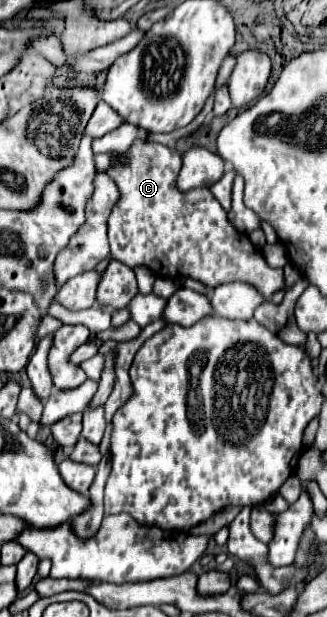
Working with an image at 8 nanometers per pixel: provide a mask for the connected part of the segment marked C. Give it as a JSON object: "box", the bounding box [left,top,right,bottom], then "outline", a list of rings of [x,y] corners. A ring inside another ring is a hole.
{"box":[106,140,284,300],"outline":[[[136,140],[126,154],[128,162],[124,166],[114,166],[106,174],[116,182],[120,188],[120,200],[112,208],[110,220],[108,220],[108,240],[112,248],[112,258],[126,264],[128,268],[136,266],[148,266],[156,276],[164,276],[164,268],[170,278],[194,278],[204,282],[210,288],[216,288],[226,282],[242,280],[252,286],[256,286],[266,300],[278,290],[284,290],[284,272],[280,268],[270,268],[260,254],[260,250],[248,240],[246,234],[238,232],[226,218],[226,212],[218,204],[218,200],[212,196],[208,188],[192,188],[188,192],[178,190],[176,178],[180,172],[180,154],[166,148],[164,144],[156,144],[150,140]],[[186,204],[194,204],[196,210],[190,214],[186,210]]]}

